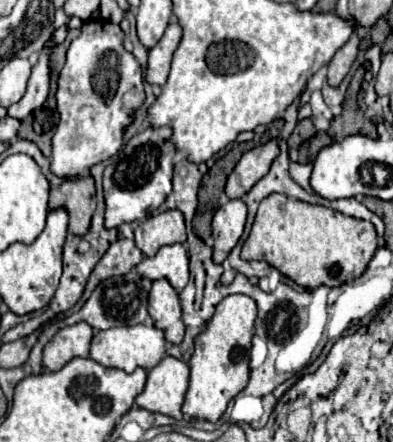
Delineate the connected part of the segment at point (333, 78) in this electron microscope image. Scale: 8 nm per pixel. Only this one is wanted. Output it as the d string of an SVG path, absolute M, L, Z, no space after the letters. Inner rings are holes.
M354 31L352 37L334 53L332 61L328 63L328 83L330 83L332 87L340 85L340 81L346 77L346 73L348 73L350 67L352 67L352 63L356 61L358 43L360 43L360 39L358 39L358 35L356 35L356 31Z

